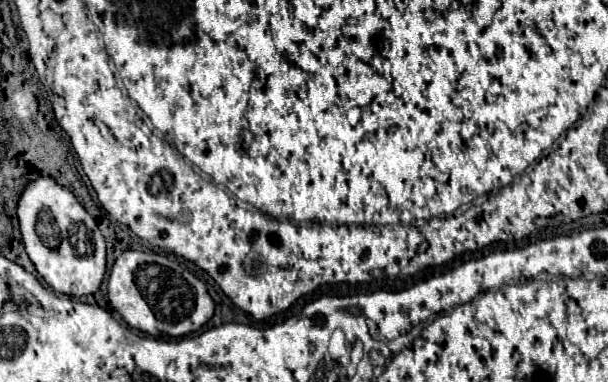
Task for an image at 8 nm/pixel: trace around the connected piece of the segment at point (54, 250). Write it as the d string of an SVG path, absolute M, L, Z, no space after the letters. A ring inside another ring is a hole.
M41 175L39 179L27 183L23 195L19 195L17 201L17 219L27 255L53 291L81 297L99 289L105 277L105 239L97 227L97 221L85 211L85 207L67 187L55 183L51 175ZM41 211L49 211L51 219L55 221L59 235L55 247L47 245L47 241L37 235L37 221Z

